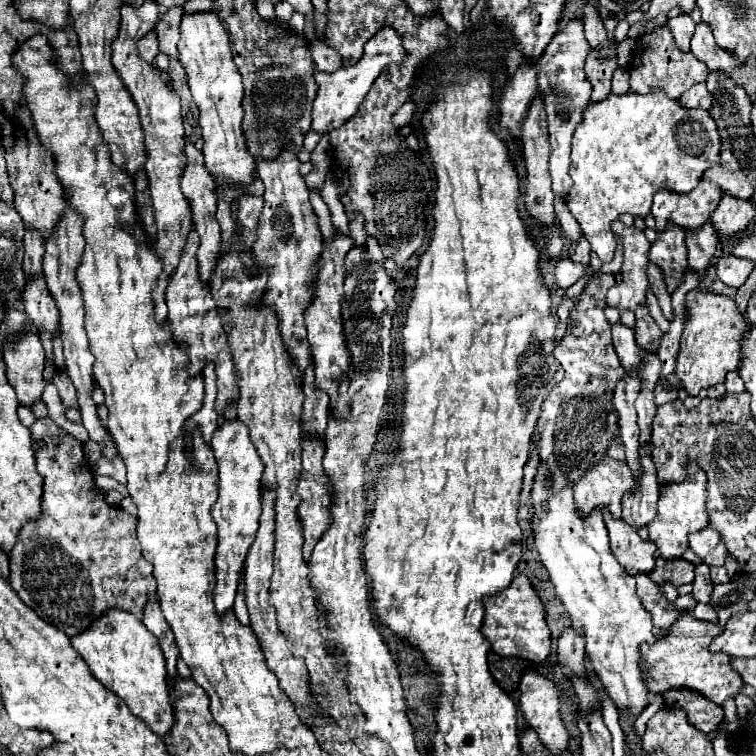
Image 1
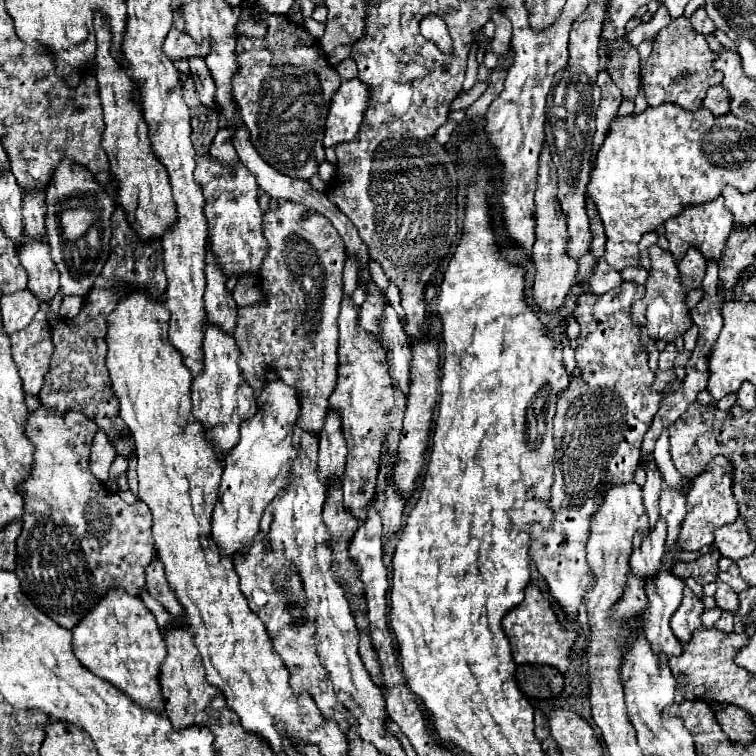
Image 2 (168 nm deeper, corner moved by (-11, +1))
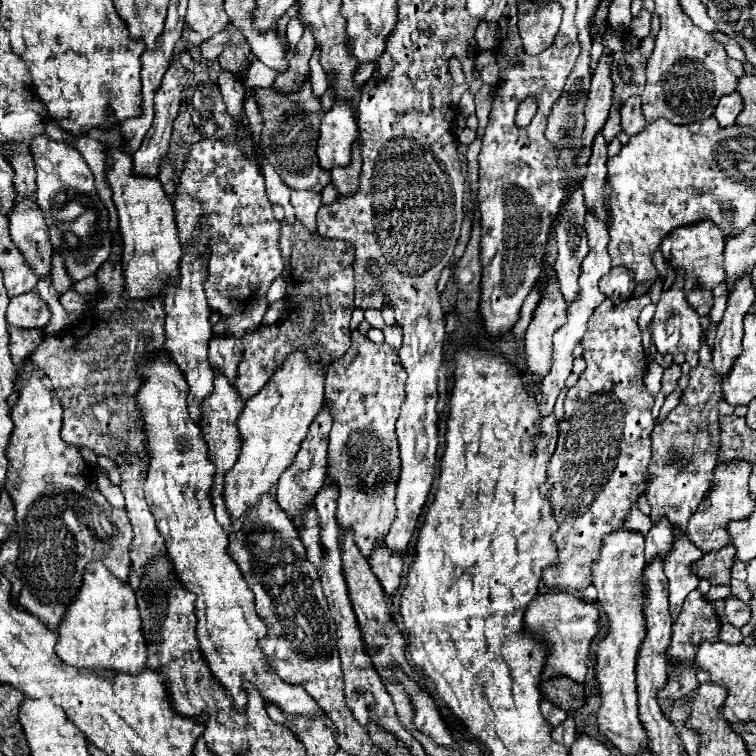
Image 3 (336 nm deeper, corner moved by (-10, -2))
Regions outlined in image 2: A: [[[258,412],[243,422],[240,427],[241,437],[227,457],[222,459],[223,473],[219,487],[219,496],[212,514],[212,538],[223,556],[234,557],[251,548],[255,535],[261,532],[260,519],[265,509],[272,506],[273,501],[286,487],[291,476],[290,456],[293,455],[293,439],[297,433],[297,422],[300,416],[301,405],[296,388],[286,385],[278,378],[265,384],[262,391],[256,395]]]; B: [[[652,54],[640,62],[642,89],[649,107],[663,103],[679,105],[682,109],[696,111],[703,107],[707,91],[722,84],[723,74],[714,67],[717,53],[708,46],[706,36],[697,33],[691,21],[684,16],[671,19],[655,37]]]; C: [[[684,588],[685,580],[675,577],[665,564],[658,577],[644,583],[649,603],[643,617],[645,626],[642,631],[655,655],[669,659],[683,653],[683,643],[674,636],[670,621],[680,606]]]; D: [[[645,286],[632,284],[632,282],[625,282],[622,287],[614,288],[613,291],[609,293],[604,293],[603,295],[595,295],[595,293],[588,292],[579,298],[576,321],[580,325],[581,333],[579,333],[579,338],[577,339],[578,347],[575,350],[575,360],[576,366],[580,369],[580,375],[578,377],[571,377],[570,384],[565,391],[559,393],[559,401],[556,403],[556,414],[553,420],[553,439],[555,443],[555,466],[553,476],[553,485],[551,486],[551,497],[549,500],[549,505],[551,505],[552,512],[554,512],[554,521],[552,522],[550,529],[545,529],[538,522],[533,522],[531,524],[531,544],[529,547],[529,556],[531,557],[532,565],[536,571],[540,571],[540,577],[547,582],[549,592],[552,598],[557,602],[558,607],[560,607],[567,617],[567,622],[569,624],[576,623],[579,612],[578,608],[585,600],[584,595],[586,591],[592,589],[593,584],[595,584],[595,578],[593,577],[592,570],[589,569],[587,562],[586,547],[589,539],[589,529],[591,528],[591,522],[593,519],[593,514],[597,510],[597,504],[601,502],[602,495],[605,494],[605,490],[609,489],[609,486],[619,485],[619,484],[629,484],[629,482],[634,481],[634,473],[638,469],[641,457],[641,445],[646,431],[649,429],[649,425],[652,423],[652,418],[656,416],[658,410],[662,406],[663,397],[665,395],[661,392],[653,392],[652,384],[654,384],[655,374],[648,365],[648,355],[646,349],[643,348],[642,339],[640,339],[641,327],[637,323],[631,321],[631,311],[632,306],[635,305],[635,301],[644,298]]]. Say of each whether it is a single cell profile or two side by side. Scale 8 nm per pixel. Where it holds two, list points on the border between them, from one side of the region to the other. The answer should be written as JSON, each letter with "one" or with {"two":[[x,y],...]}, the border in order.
{"A":"one","B":"one","C":"one","D":"one"}

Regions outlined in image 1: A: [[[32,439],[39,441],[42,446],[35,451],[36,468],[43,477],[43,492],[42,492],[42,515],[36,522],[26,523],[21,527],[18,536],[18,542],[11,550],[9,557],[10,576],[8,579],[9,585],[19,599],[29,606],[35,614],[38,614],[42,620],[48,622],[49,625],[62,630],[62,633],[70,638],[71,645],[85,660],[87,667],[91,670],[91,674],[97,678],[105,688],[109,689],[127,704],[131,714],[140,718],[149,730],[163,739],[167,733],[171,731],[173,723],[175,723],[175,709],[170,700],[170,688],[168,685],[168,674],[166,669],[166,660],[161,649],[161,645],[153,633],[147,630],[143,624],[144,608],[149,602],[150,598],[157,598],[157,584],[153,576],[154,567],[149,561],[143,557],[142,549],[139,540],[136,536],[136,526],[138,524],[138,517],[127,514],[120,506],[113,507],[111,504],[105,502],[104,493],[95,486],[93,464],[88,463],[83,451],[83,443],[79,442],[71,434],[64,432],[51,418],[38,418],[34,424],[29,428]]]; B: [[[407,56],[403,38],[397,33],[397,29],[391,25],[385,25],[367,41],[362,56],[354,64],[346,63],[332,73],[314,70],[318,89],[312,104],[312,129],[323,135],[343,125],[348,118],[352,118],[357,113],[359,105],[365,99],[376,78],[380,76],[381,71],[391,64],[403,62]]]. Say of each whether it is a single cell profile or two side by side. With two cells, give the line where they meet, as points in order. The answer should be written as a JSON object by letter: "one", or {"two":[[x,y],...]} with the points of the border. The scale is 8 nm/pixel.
{"A":{"two":[[142,620],[129,611],[111,607],[99,619],[77,636],[70,639]]},"B":"one"}

